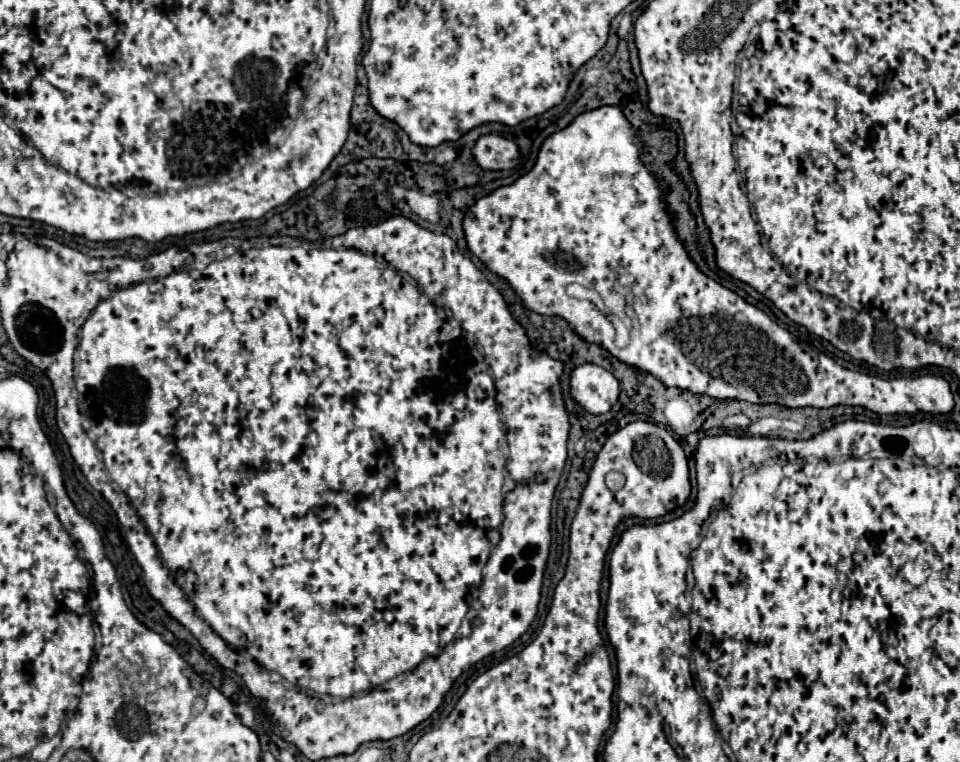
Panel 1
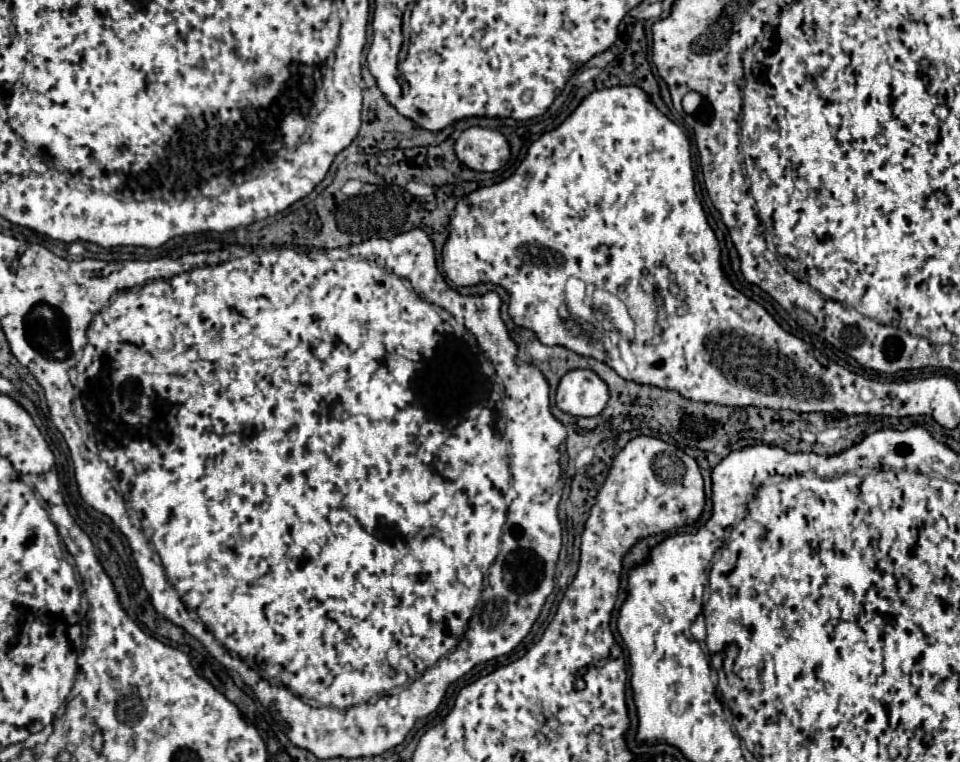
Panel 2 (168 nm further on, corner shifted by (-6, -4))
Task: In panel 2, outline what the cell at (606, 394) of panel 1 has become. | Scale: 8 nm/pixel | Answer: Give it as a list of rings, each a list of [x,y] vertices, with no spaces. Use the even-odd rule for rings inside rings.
[[[592,370],[566,372],[556,390],[556,406],[572,416],[598,416],[608,398],[606,384]]]

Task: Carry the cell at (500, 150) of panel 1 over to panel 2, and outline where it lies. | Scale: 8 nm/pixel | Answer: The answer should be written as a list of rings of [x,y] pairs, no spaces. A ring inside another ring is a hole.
[[[472,126],[460,132],[454,152],[462,164],[480,172],[494,172],[510,158],[510,146],[498,130]]]

